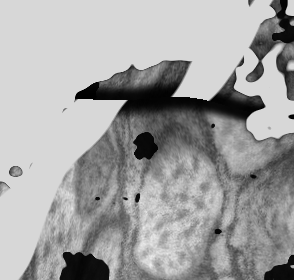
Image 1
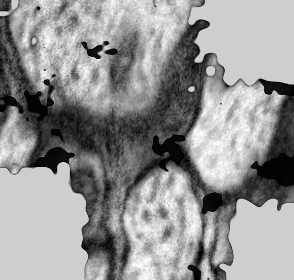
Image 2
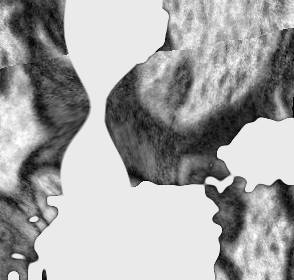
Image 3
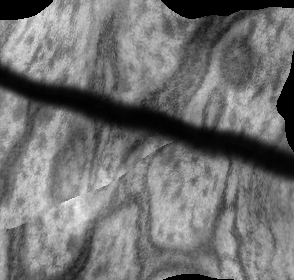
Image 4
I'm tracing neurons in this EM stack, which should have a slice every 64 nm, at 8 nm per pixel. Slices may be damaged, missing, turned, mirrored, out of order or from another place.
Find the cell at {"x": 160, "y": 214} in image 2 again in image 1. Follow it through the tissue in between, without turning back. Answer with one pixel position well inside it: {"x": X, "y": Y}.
{"x": 181, "y": 200}

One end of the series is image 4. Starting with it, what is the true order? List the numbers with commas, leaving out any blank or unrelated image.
4, 1, 2, 3

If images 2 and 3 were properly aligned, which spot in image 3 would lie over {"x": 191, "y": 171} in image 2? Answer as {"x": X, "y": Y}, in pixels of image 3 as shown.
{"x": 25, "y": 174}

